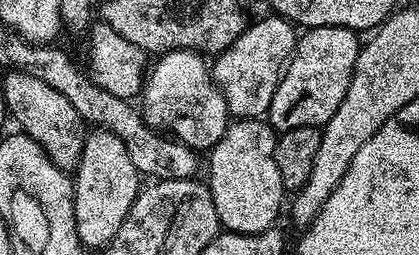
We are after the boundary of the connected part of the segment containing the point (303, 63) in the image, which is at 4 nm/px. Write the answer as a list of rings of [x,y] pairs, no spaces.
[[[347,27],[306,28],[298,36],[297,46],[284,73],[281,74],[281,82],[275,91],[275,99],[271,99],[271,107],[267,114],[267,120],[274,130],[284,131],[312,125],[324,127],[331,119],[331,115],[339,111],[339,103],[343,103],[343,95],[347,95],[347,87],[351,87],[351,75],[355,71],[355,63],[362,46],[357,37],[358,34]]]

